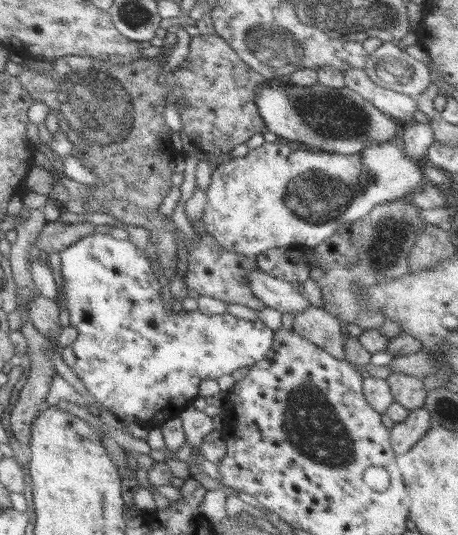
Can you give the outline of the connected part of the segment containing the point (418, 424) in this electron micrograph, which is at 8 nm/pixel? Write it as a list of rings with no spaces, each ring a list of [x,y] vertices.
[[[425,406],[409,410],[408,417],[391,428],[391,441],[394,443],[396,455],[411,451],[432,424],[431,416]]]

